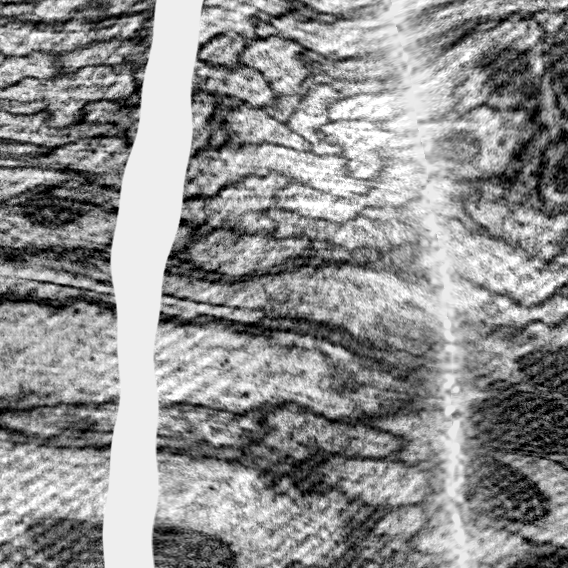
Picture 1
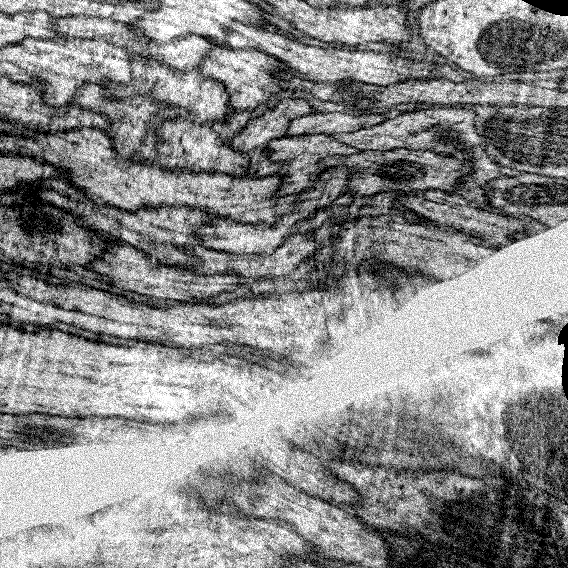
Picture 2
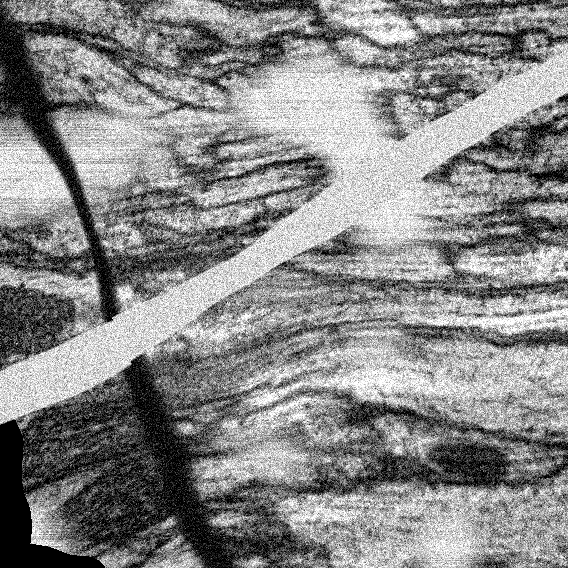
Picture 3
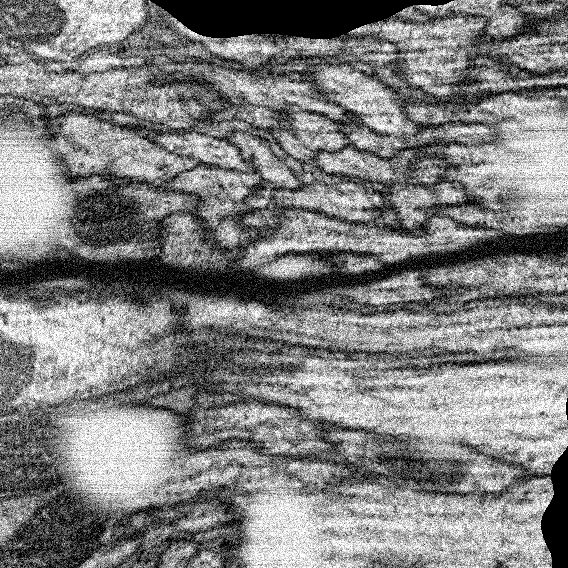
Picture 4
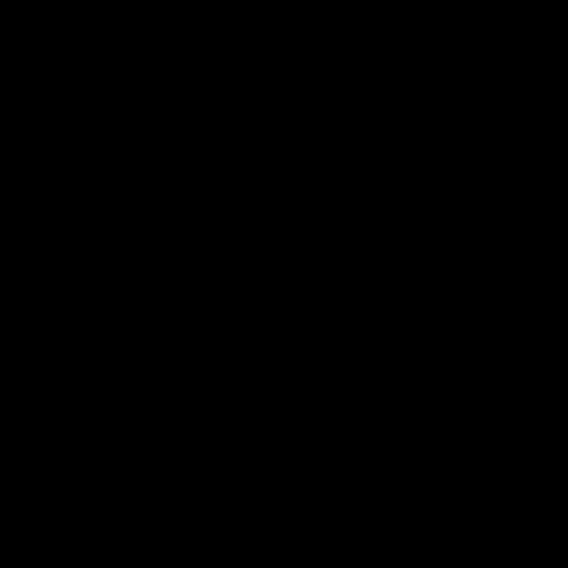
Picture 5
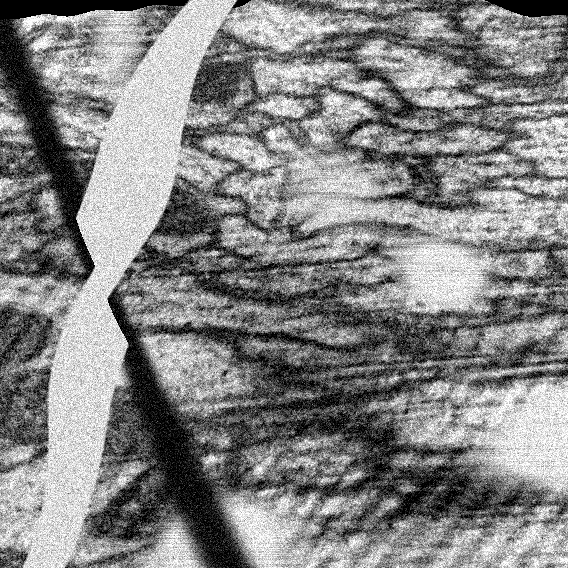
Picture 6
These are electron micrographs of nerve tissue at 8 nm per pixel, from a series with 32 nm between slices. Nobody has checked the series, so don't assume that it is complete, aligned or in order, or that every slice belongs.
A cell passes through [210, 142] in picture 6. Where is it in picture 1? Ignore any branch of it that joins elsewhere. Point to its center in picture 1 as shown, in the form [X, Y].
[358, 108]

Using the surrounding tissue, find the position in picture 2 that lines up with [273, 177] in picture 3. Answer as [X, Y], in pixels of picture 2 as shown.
[220, 233]

